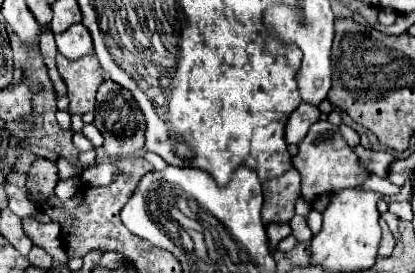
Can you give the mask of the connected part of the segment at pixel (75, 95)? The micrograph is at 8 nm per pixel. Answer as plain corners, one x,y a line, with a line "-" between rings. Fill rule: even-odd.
58,53
56,67
68,87
68,113
84,115
88,111
94,111
96,91
104,81
104,69
100,67
96,55
86,55
76,61
70,61

